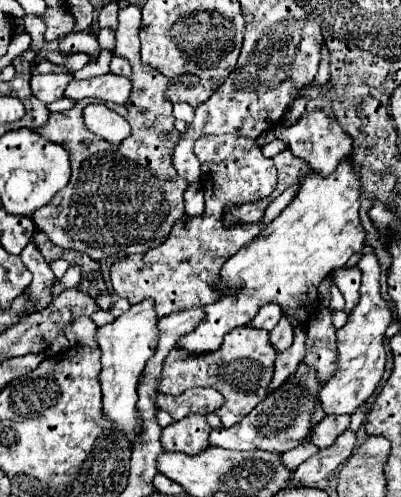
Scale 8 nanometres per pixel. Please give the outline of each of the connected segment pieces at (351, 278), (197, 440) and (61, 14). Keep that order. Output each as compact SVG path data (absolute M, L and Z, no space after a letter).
M354 266L354 268L338 268L334 270L334 284L340 288L344 300L346 300L346 306L344 306L344 312L350 314L352 308L356 306L356 302L360 300L360 294L358 294L358 288L360 288L360 270Z
M190 414L184 420L178 420L162 430L162 446L168 452L184 452L184 454L200 454L210 446L208 434L212 428L202 414Z
M46 8L44 12L44 22L46 22L46 40L58 40L66 32L71 32L74 28L75 20L71 13L65 8Z

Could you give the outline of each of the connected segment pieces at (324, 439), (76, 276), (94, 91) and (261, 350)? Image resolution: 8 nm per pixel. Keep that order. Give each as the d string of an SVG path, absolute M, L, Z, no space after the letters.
M326 416L324 422L316 424L316 428L312 430L312 444L318 446L320 450L332 446L336 438L348 428L348 424L350 416Z
M70 266L68 272L66 272L66 276L62 280L56 280L56 284L54 284L54 298L60 296L62 290L76 288L78 282L80 282L80 270L78 270L78 266Z
M106 74L106 76L88 78L88 80L72 78L72 82L64 90L64 96L72 98L74 102L82 98L98 98L114 104L126 104L130 98L130 90L132 90L132 84L128 78Z
M252 326L236 328L230 334L226 334L220 350L216 350L212 354L186 358L184 352L174 348L174 350L170 350L170 354L162 366L160 392L176 396L188 388L212 386L226 400L224 406L220 410L216 410L216 414L222 418L224 426L234 426L266 398L266 386L272 378L276 354L278 352L272 348L272 344L268 340L268 332L254 330Z

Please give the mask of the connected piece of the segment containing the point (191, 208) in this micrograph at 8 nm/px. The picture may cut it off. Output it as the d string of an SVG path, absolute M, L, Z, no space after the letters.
M188 184L186 192L184 192L184 204L186 204L186 214L190 216L198 216L204 212L204 196L200 190L200 184Z

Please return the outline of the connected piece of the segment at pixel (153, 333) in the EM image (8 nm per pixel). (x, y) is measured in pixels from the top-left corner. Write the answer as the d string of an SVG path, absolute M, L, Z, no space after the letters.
M144 300L140 304L134 304L126 314L118 316L112 324L100 326L96 330L96 342L102 350L102 372L100 372L100 384L104 394L104 416L110 418L114 424L128 434L128 438L134 442L138 434L138 414L136 414L136 386L142 376L142 370L146 366L146 360L156 350L158 340L158 316L154 310L152 300Z

